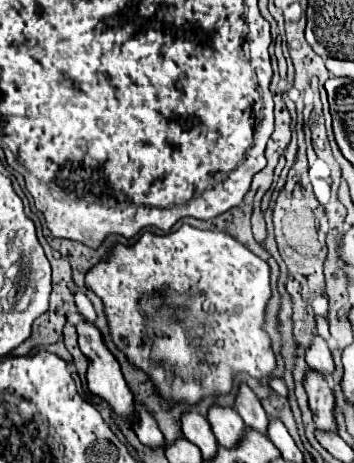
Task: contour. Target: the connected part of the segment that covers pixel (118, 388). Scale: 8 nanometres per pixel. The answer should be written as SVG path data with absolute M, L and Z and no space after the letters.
M81 320L77 324L77 334L79 334L79 348L81 352L87 356L89 360L89 368L87 368L87 384L89 384L89 390L93 394L99 394L101 398L105 398L113 410L119 414L119 416L125 416L127 420L131 420L131 412L133 412L133 394L121 374L121 368L119 368L119 362L115 360L115 356L109 352L109 348L105 346L103 342L103 334L101 330L95 326L95 324L89 324L85 320Z

